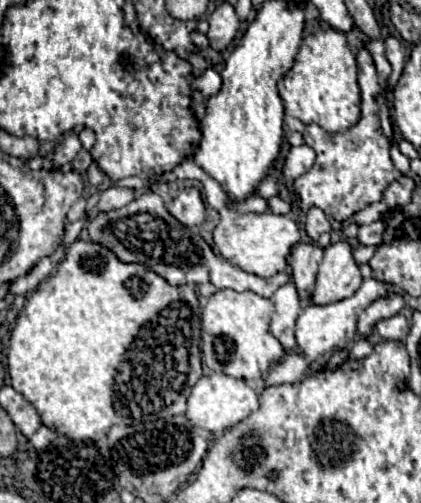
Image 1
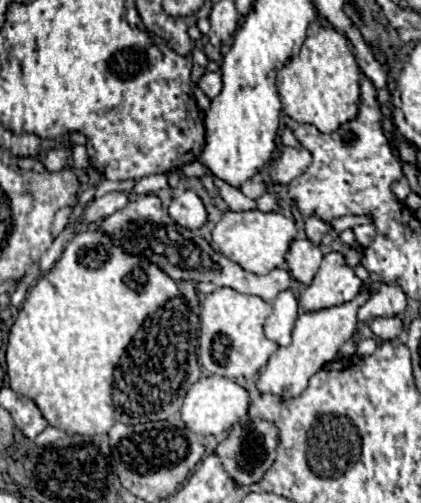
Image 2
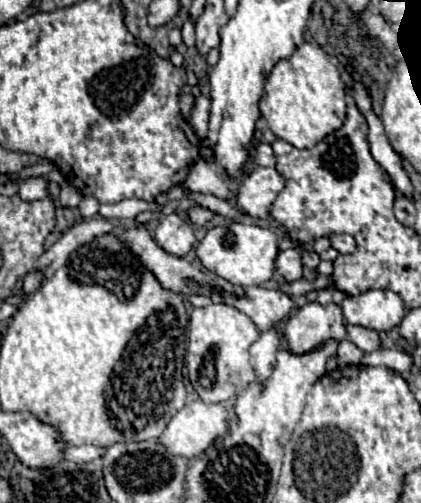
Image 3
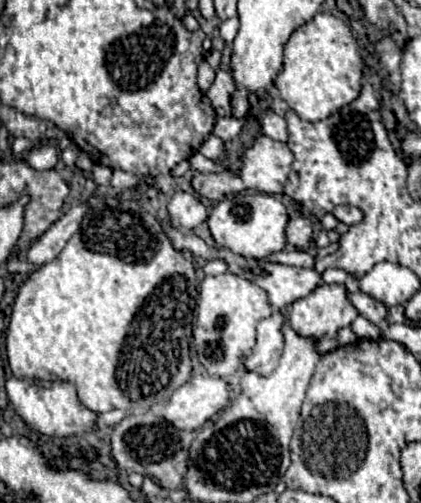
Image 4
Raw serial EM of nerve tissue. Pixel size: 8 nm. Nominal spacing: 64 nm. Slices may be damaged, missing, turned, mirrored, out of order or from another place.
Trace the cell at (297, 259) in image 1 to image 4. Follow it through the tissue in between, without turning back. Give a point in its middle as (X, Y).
(299, 230)

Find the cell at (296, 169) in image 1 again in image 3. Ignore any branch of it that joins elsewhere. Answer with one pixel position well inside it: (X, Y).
(258, 191)

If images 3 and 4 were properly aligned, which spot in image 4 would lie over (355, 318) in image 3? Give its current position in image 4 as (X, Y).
(367, 292)

